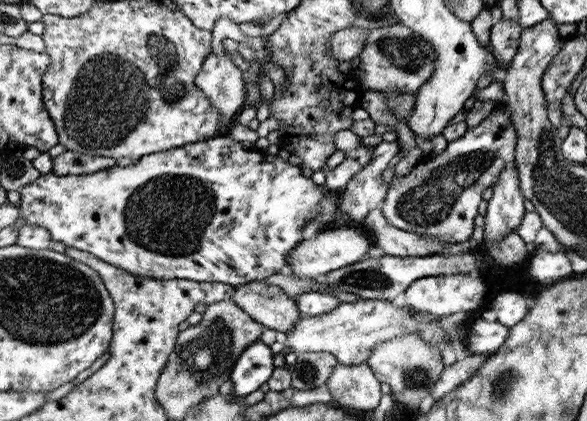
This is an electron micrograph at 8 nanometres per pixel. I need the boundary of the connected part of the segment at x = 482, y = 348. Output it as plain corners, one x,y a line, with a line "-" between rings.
475,320
471,330
466,333
464,343
472,349
473,354
492,354
509,338
509,327
498,320

